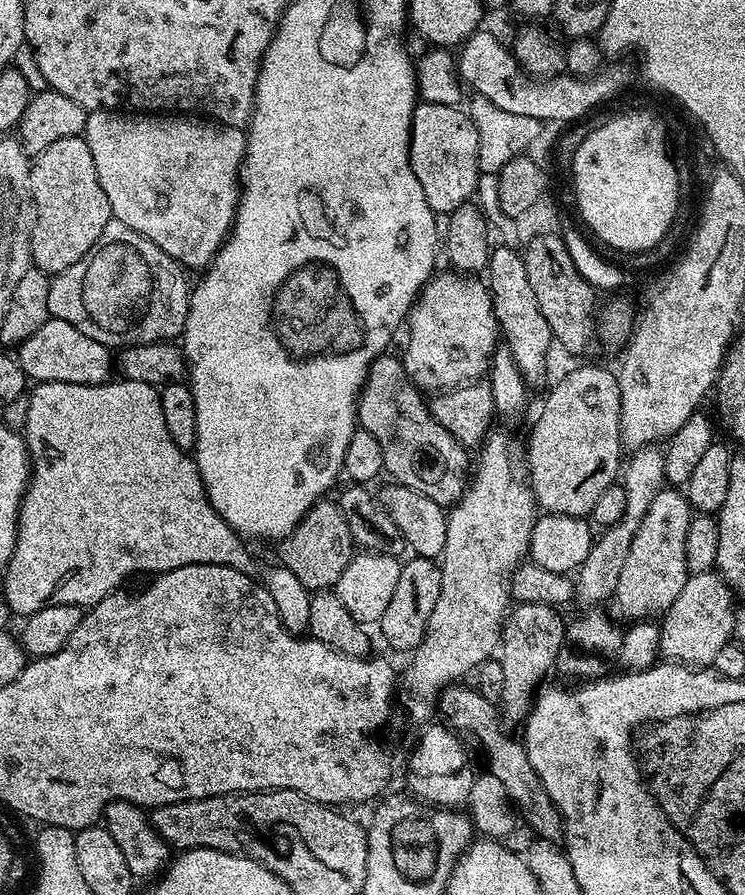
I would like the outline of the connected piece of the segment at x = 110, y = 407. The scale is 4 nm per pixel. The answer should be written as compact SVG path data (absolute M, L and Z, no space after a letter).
M116 378L103 384L40 382L33 388L36 389L32 393L30 392L27 397L30 402L30 410L26 414L26 422L22 429L30 461L28 489L25 490L24 501L20 504L14 554L10 558L7 568L2 572L2 576L4 576L2 600L17 617L33 616L38 610L51 604L78 604L81 606L97 604L102 598L117 591L123 585L120 583L127 576L134 575L135 572L159 574L191 564L221 564L222 566L230 566L239 572L245 572L250 577L257 575L256 560L244 549L245 541L216 513L214 506L209 502L195 459L185 449L178 447L174 438L170 438L170 430L166 430L166 418L162 418L160 393L153 385Z

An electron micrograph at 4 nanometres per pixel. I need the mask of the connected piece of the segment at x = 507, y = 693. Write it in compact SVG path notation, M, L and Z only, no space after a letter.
M517 603L509 611L502 625L502 639L498 649L498 659L502 666L502 678L504 679L498 704L505 721L527 721L528 714L532 711L533 703L538 695L538 689L545 683L543 682L544 675L555 669L556 655L564 645L566 627L565 617L562 618L560 615L561 613L549 604Z

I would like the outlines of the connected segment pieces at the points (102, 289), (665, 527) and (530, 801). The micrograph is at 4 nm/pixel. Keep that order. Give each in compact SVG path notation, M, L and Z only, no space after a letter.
M114 218L75 268L84 276L79 279L80 292L84 292L89 318L104 328L104 332L90 333L90 338L109 346L127 346L172 342L183 333L190 307L190 280L188 284L178 261L138 230L130 230Z
M676 486L661 488L654 502L650 502L650 510L642 518L634 542L630 542L630 554L626 554L622 575L618 578L614 605L620 611L621 621L659 617L668 611L674 598L682 594L682 586L686 586L690 575L686 562L686 534L693 515L687 495Z
M457 682L441 691L438 712L439 708L445 721L452 720L448 722L453 729L461 733L469 732L480 743L481 750L488 752L487 771L502 782L512 804L521 817L524 815L525 822L536 831L535 835L541 840L559 841L564 834L562 813L550 798L550 794L546 794L544 783L538 778L534 766L530 766L528 752L523 743L519 739L511 740L504 733L505 725L498 715L497 705L486 699L475 687L467 688L464 682Z

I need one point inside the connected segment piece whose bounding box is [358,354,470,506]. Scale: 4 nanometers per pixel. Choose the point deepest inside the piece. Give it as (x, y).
(418, 452)

